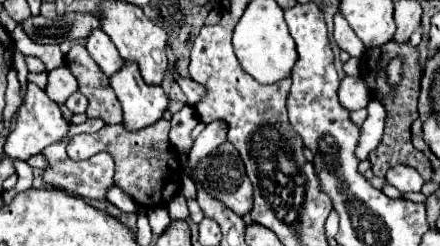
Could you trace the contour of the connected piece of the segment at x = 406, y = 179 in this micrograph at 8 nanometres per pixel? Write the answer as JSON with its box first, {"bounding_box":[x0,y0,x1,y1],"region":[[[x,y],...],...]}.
{"bounding_box":[386,165,424,193],"region":[[[396,165],[386,173],[386,181],[394,185],[398,191],[408,193],[408,191],[420,191],[424,185],[424,179],[420,179],[420,173],[408,165]]]}

